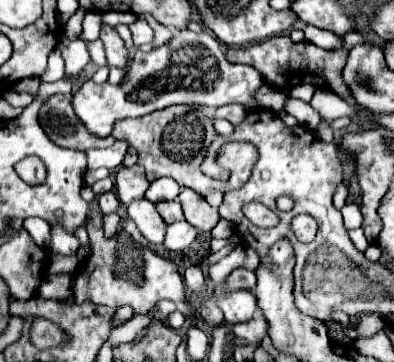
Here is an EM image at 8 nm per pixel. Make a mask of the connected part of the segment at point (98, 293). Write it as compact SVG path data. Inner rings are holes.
M99 207L91 209L85 227L91 239L91 253L87 261L81 267L77 267L73 275L75 277L75 287L73 287L75 303L83 305L85 301L93 301L95 305L105 305L113 309L131 305L135 313L143 315L159 299L171 299L177 305L177 311L189 317L191 309L187 303L183 279L173 261L159 257L149 247L143 247L143 251L141 247L121 247L121 241L117 235L107 237L103 233L103 213Z

